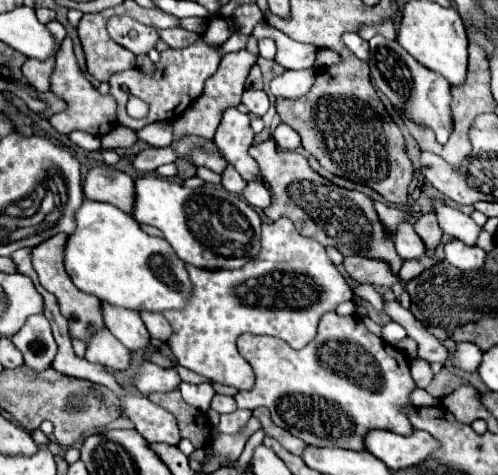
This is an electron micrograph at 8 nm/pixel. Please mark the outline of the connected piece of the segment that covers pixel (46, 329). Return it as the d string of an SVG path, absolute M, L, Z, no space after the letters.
M32 315L26 325L10 339L22 351L24 365L36 373L46 371L58 351L50 323L44 315Z

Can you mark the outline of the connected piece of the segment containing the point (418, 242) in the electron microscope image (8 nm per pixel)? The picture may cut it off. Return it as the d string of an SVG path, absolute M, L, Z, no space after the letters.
M400 225L398 227L398 237L394 239L396 251L404 261L410 259L420 259L422 255L428 255L428 247L424 241L416 235L416 231L410 225Z

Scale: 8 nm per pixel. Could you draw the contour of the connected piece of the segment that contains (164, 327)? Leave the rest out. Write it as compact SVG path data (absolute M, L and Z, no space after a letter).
M140 313L140 315L142 315L146 329L150 331L150 335L154 339L160 339L162 343L166 343L170 339L170 335L174 333L172 325L168 323L168 319L162 313Z

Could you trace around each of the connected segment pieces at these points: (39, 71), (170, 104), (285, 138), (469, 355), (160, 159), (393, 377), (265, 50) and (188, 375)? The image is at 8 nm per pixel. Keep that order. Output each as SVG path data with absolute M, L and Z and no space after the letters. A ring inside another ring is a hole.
M26 59L22 65L22 75L30 85L34 85L38 91L50 91L50 75L54 73L54 61L36 61Z
M200 41L200 43L196 43L192 47L186 47L186 49L170 49L170 57L160 59L154 75L144 75L140 71L124 71L124 73L114 75L110 79L110 93L116 97L116 103L118 103L118 123L138 131L144 125L154 123L154 121L176 119L176 115L180 115L194 101L194 97L200 97L206 77L210 77L218 69L220 59L222 57L218 55L216 47L208 47L204 41ZM128 95L140 97L142 101L148 103L150 111L144 119L132 119L126 113Z
M280 123L280 125L274 129L272 137L274 137L274 141L276 141L282 149L292 151L292 149L300 147L300 137L298 137L298 133L296 133L292 127L284 125L284 123Z
M460 343L450 361L464 371L476 371L482 361L482 349L474 343Z
M150 147L150 149L144 149L142 153L136 155L136 159L132 161L132 167L138 173L148 175L148 173L154 173L156 167L160 167L164 163L172 163L174 159L176 159L176 153L172 147L162 147L162 149Z
M326 313L320 319L316 339L304 349L296 351L288 343L270 335L240 335L238 337L240 355L252 365L256 373L256 385L250 391L238 391L234 397L240 409L266 407L272 413L272 421L290 431L292 435L304 439L314 447L340 447L352 451L366 451L364 439L372 429L386 429L398 435L412 435L414 427L406 417L404 409L410 409L410 395L416 383L410 375L410 365L406 353L386 345L380 337L370 333L362 319L356 315L340 317L336 313Z
M258 39L258 49L260 49L260 57L264 59L276 57L276 45L272 39Z
M176 367L176 371L180 373L180 377L182 377L182 381L186 381L186 383L206 383L206 381L210 381L210 379L206 379L206 377L202 377L202 375L198 375L198 373L194 373L194 371L188 371L186 367Z

